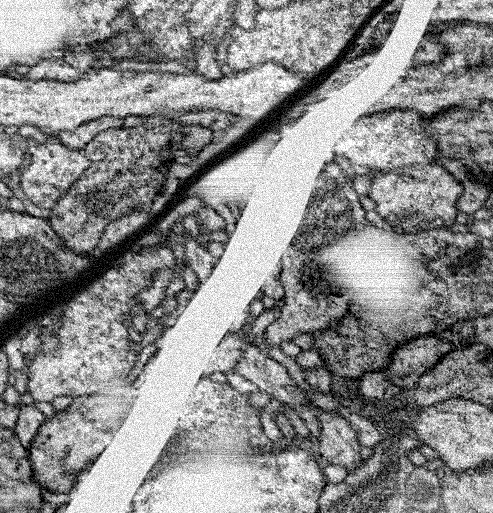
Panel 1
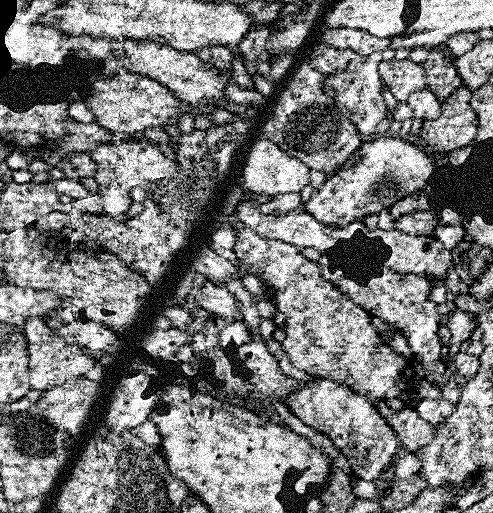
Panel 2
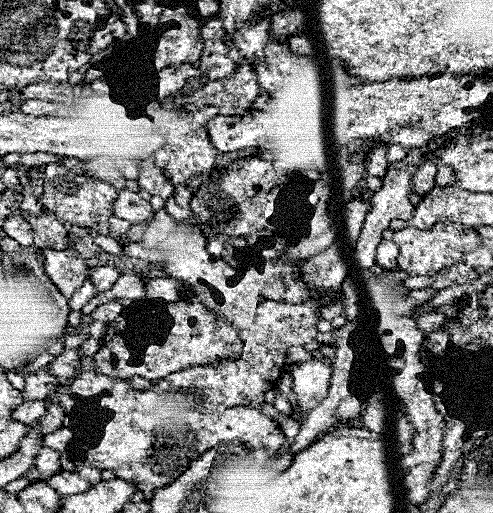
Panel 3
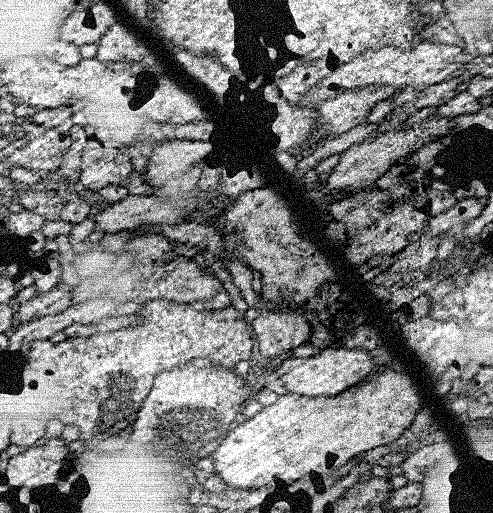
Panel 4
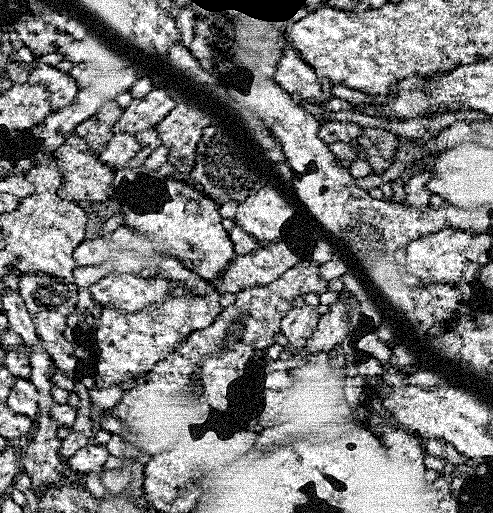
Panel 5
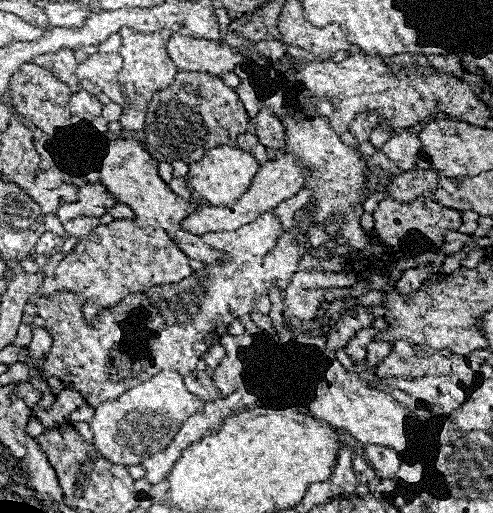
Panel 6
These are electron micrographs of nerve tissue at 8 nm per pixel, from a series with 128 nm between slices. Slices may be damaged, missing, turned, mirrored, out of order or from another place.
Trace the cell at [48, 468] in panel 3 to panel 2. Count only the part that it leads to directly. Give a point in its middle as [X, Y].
[467, 366]

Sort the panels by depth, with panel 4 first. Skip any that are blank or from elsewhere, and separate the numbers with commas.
4, 3, 6, 5, 2, 1

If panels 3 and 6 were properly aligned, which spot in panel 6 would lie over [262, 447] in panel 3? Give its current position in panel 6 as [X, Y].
[192, 416]

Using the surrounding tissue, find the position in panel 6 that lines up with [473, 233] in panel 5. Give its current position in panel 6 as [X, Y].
[446, 199]

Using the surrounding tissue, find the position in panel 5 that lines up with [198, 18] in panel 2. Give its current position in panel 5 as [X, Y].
[387, 95]

